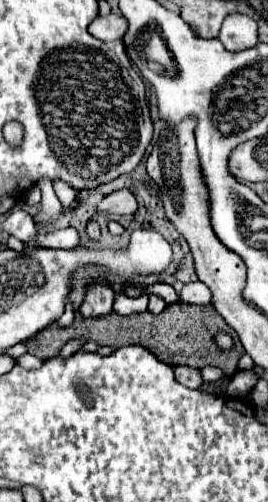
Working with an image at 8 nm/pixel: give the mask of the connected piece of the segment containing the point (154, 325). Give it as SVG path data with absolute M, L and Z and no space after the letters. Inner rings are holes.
M170 303L160 315L152 315L150 311L144 313L134 313L134 315L118 315L118 313L108 313L106 317L90 317L82 319L80 311L74 311L74 323L68 327L60 327L58 323L52 323L38 331L34 337L30 337L24 345L28 347L28 353L40 357L40 359L50 359L60 353L60 349L76 337L84 337L86 341L94 341L98 345L112 345L116 349L126 347L126 345L142 345L150 353L154 353L162 363L168 363L172 367L176 365L188 365L188 367L204 367L204 365L214 365L226 371L226 375L236 373L236 363L240 355L244 353L244 347L238 339L238 335L232 331L232 327L226 325L226 321L216 313L212 305L190 305L190 303ZM218 331L226 331L234 339L234 347L230 351L222 351L214 343L214 335Z

